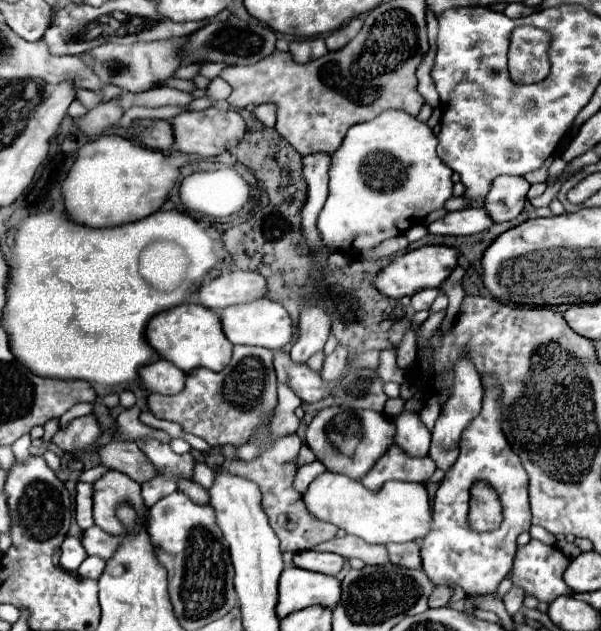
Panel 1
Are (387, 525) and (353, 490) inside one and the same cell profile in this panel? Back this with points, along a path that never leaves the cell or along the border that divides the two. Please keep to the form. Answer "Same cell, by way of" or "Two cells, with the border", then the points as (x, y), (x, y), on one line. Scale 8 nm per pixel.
Same cell, by way of (369, 514)

